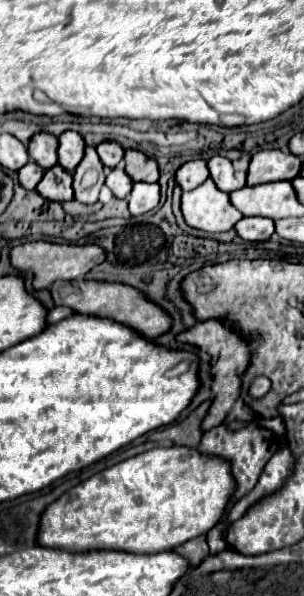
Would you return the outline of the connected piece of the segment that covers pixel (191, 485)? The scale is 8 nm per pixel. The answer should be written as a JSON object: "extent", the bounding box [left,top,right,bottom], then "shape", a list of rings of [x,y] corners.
{"extent":[36,447,234,553],"shape":[[[170,447],[170,449],[152,449],[146,453],[140,453],[136,457],[130,457],[122,463],[116,463],[96,475],[92,475],[90,479],[86,479],[84,483],[68,489],[66,493],[62,493],[54,503],[50,503],[42,515],[40,515],[40,523],[38,523],[38,535],[36,541],[40,547],[46,549],[64,549],[64,551],[72,551],[72,553],[82,553],[82,551],[124,551],[124,553],[156,553],[156,551],[170,551],[198,535],[206,535],[222,517],[230,495],[234,491],[234,479],[230,475],[230,465],[228,461],[220,461],[220,457],[208,457],[198,453],[196,449],[188,449],[188,447]]]}

